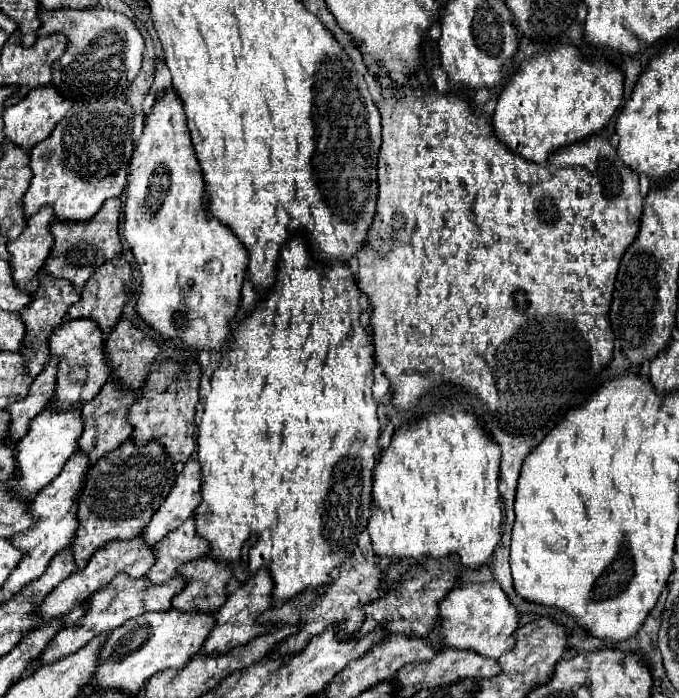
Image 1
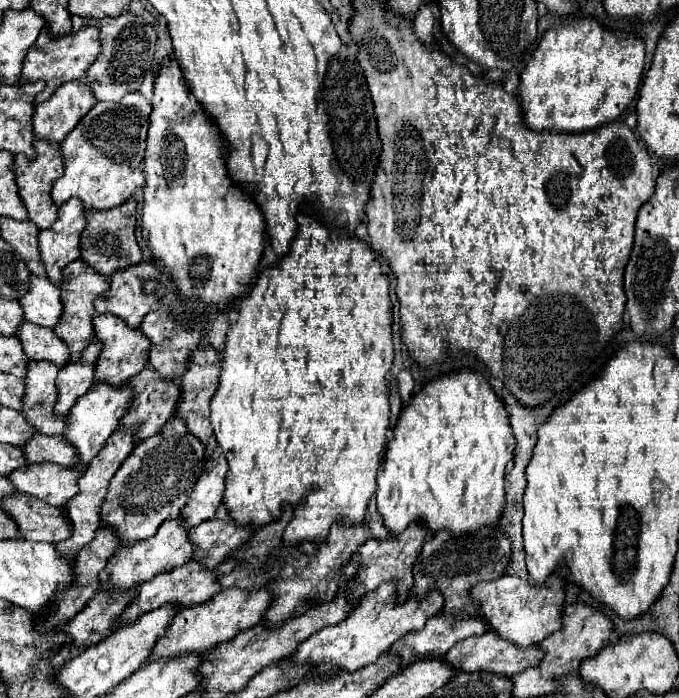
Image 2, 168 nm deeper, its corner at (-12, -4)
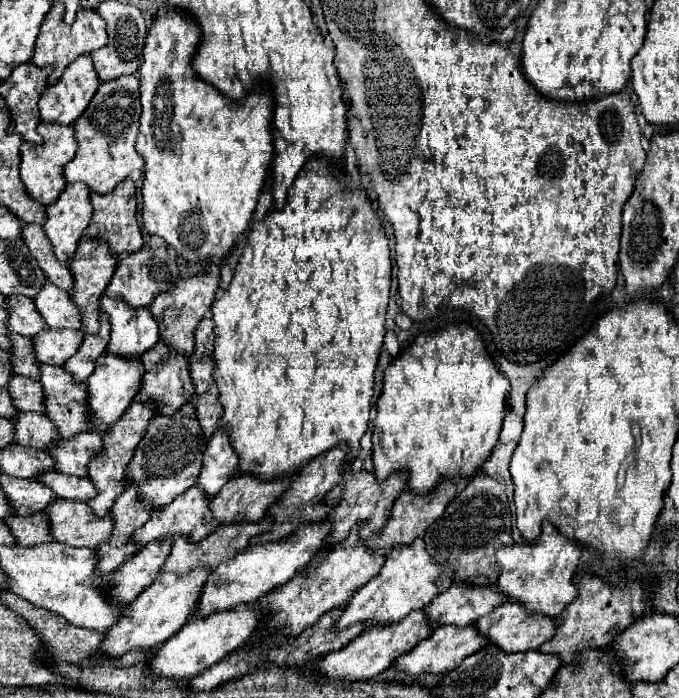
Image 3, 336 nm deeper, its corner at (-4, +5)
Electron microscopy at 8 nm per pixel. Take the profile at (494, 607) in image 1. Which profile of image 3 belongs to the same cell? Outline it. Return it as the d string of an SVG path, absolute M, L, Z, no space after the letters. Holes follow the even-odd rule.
M544 521L542 533L534 543L520 541L510 547L498 549L496 557L502 565L502 573L496 583L508 599L518 599L528 611L556 617L562 615L566 605L576 599L578 589L572 583L572 577L576 573L580 555L582 549L576 541L558 533L558 529L550 521Z

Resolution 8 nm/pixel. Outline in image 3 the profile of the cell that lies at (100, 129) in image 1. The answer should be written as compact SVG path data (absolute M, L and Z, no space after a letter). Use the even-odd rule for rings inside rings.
M132 73L100 85L86 113L82 113L82 117L74 123L80 147L76 157L64 167L64 177L68 183L82 181L96 193L110 193L120 181L144 169L144 159L140 159L140 153L134 147L140 125L138 83L138 77Z

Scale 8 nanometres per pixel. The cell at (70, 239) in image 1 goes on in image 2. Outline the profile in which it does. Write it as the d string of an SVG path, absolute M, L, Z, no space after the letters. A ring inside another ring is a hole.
M130 198L122 206L116 206L112 210L96 212L86 210L86 228L80 238L80 260L84 260L90 268L94 268L104 278L110 278L116 270L128 268L132 264L138 264L142 260L142 252L134 238L136 230L136 200Z

